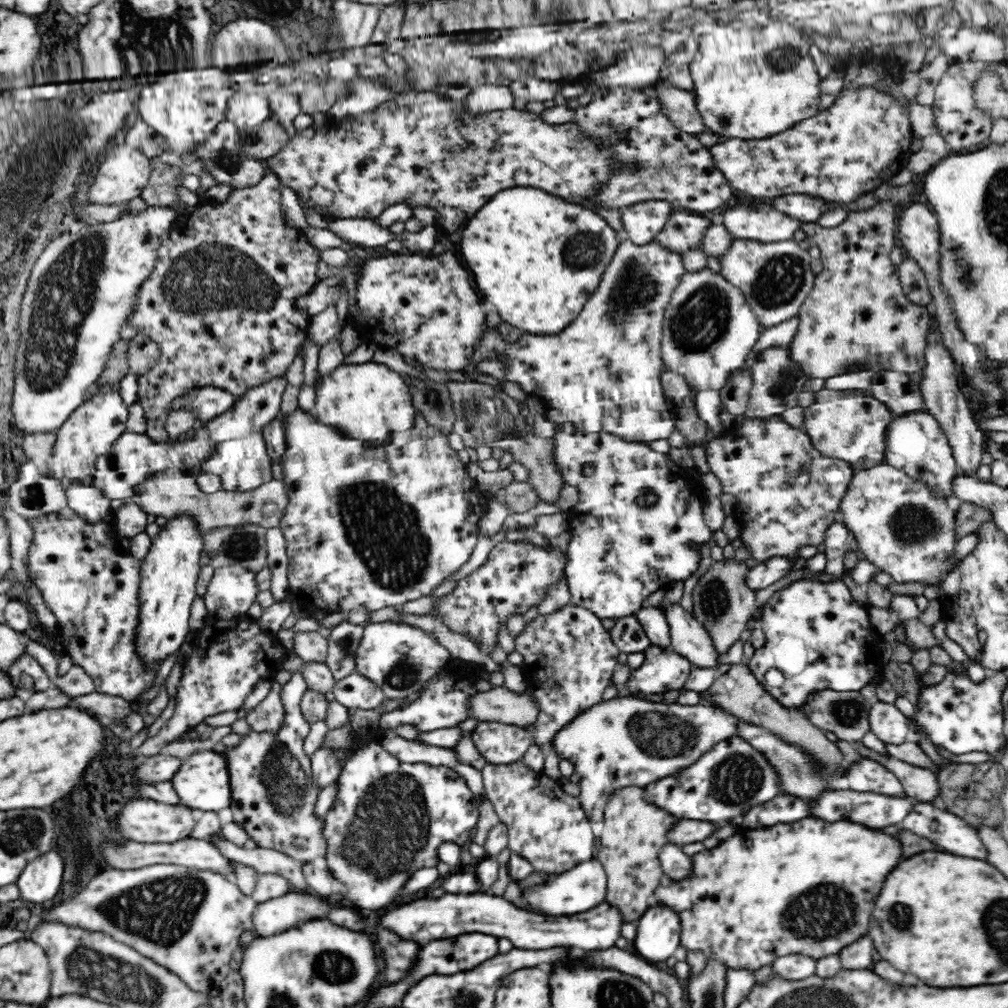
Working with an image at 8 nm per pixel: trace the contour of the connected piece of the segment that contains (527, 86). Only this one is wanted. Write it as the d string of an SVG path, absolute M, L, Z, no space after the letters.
M528 78L526 82L511 82L508 86L513 96L513 106L522 108L527 102L544 102L558 98L558 84L536 78Z

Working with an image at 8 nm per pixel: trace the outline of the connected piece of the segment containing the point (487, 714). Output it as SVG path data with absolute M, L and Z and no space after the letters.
M506 686L480 692L468 703L473 717L480 722L506 724L516 731L532 727L541 714L540 703L532 691L512 691Z

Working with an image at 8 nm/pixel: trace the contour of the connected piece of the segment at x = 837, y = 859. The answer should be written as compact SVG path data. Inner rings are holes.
M804 818L797 820L794 824L770 826L770 832L758 832L758 829L743 828L721 840L715 848L705 849L692 857L692 871L694 871L692 878L675 880L667 876L656 888L652 902L664 903L678 911L682 923L679 941L686 950L700 950L707 957L722 961L724 965L728 965L729 969L746 967L758 971L764 964L773 962L778 957L794 953L808 955L818 960L828 955L839 954L842 948L854 944L856 940L860 940L868 932L868 920L872 916L876 900L884 888L888 874L902 862L902 854L904 854L904 848L896 836L890 836L882 830L872 830L872 828L866 828L864 824L850 821L828 822L822 818Z

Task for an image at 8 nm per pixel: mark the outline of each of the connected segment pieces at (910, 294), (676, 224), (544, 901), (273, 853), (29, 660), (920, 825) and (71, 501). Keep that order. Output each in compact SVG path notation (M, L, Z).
M907 259L897 269L900 286L908 301L927 306L932 300L925 273L913 259Z
M673 212L656 234L654 242L674 253L682 254L690 249L699 248L702 236L712 220L702 214Z
M595 859L577 864L574 868L559 875L553 875L541 883L532 885L521 892L525 908L533 913L546 916L575 915L586 912L600 904L606 896L606 873L604 867Z
M223 835L218 840L214 840L214 846L218 847L228 860L256 867L258 874L272 871L286 875L292 883L292 890L307 890L306 881L302 877L301 863L280 851L260 847L240 847L226 840Z
M22 654L18 662L14 662L8 670L5 670L10 684L15 690L27 689L32 692L42 692L52 686L50 676L46 670L31 655Z
M918 802L914 805L902 822L903 828L908 834L918 834L922 838L928 838L930 842L936 843L938 848L948 850L952 854L970 856L970 858L984 858L984 846L980 840L978 831L974 830L968 823L951 812L935 807L931 802Z
M82 484L70 485L66 489L67 505L89 522L98 522L108 516L110 512L110 499L96 487Z

